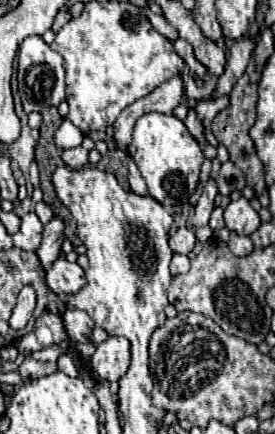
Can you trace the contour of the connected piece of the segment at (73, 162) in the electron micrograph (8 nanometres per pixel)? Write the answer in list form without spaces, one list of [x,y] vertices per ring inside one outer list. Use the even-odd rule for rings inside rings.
[[[73,147],[73,149],[67,149],[63,151],[63,161],[67,167],[71,169],[81,169],[87,165],[87,151],[83,147]]]

